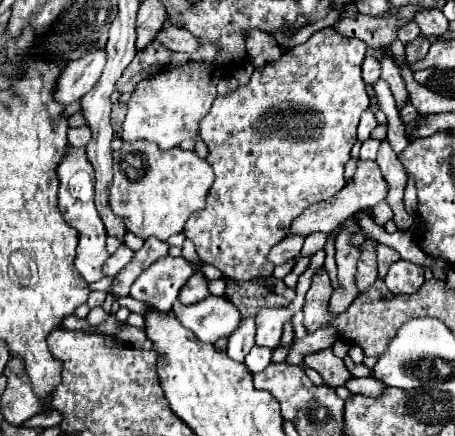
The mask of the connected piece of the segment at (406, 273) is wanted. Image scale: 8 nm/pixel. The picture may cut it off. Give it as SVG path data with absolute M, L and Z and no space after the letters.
M398 260L396 264L390 266L386 274L386 286L390 292L416 292L424 282L424 268L416 266L408 260Z

